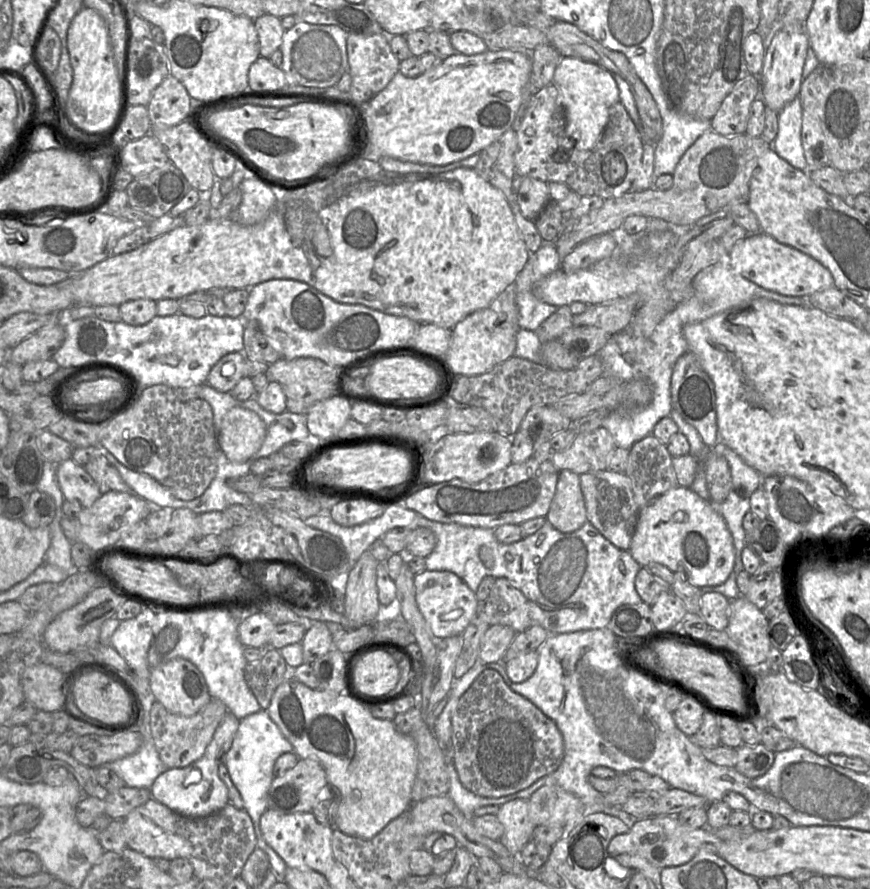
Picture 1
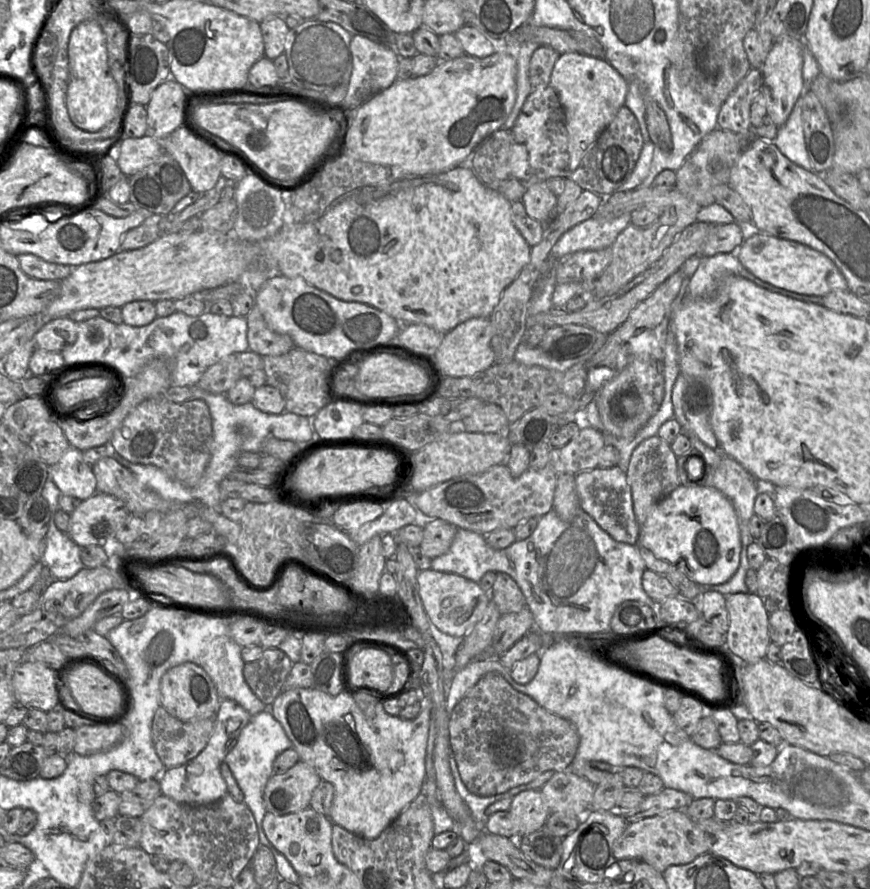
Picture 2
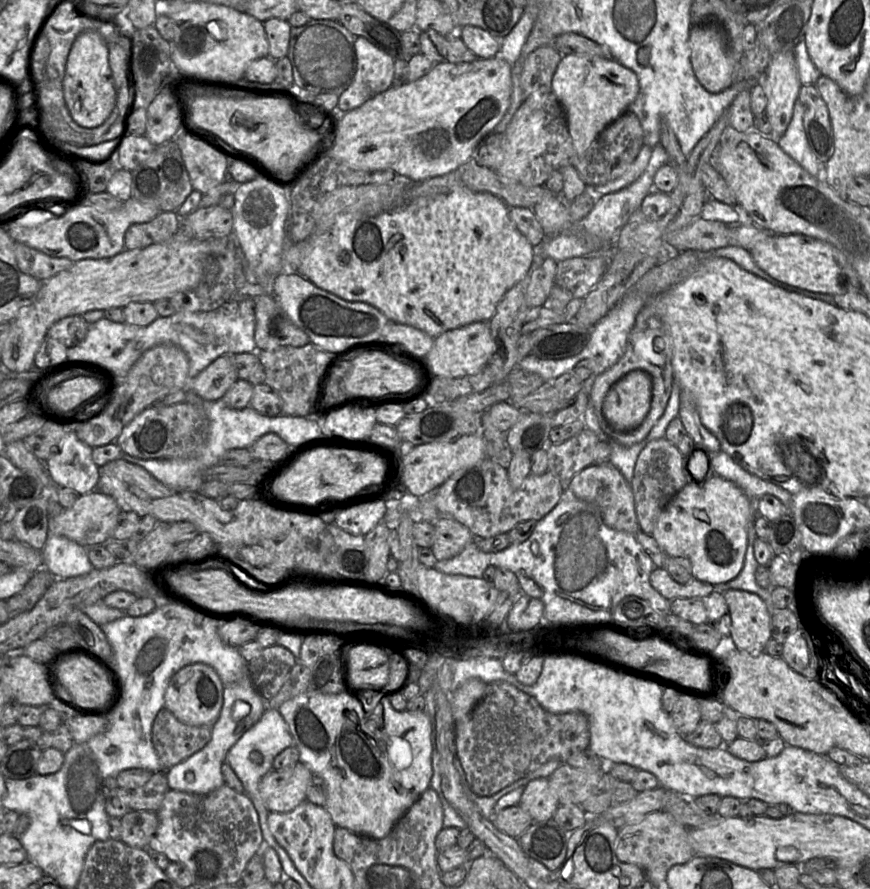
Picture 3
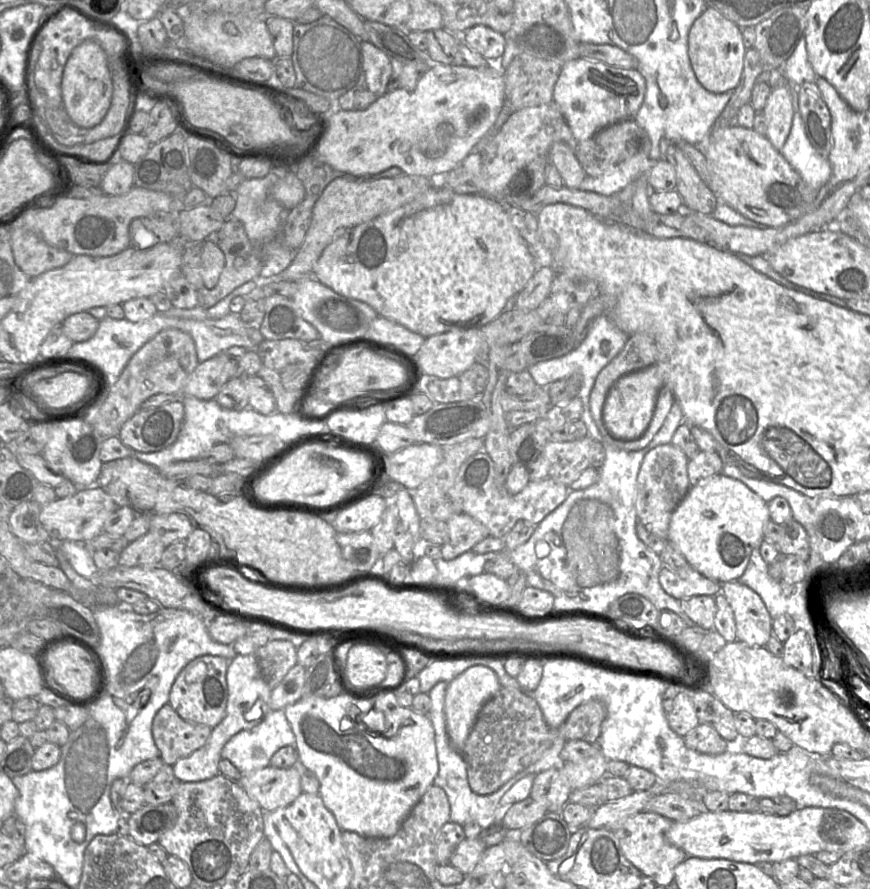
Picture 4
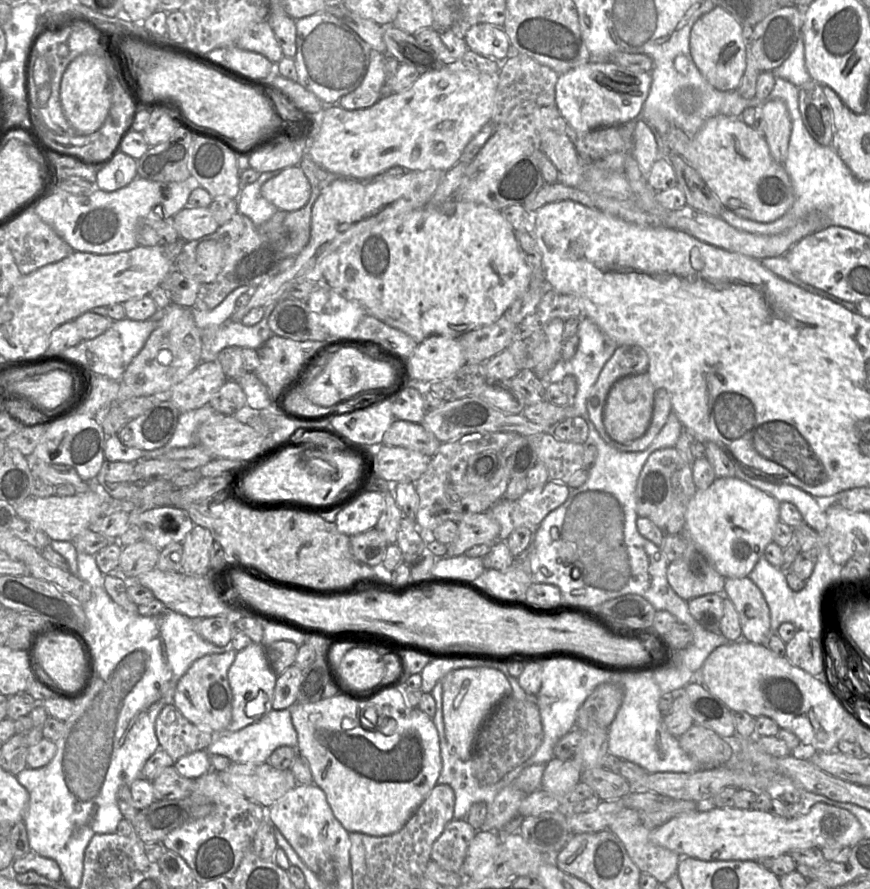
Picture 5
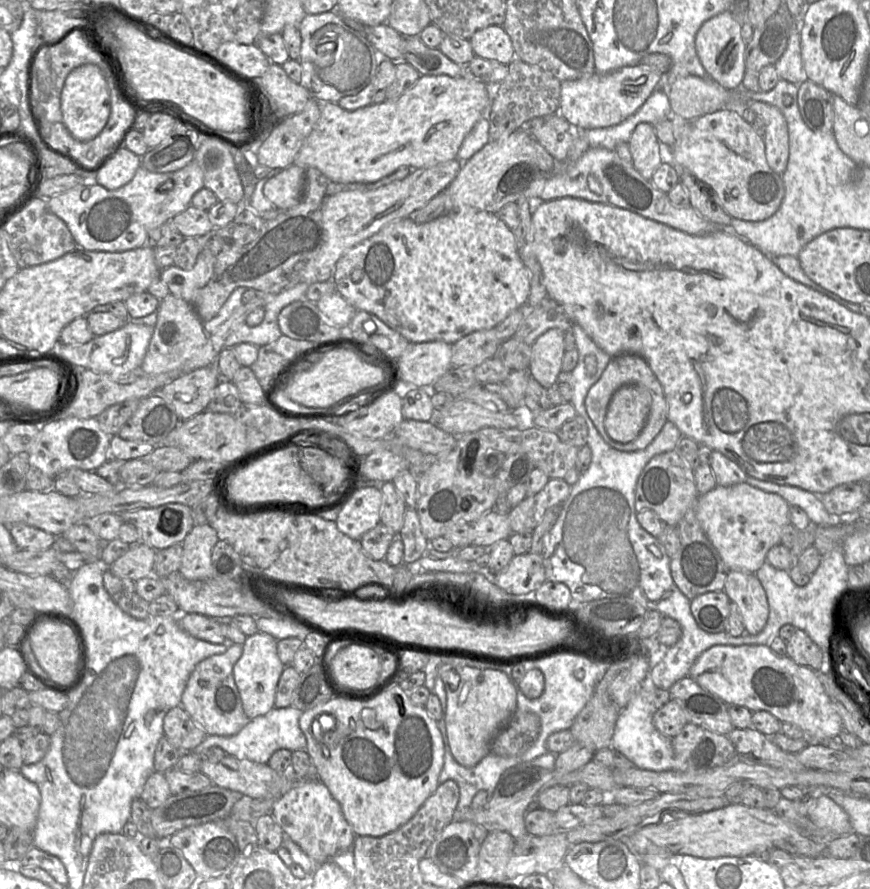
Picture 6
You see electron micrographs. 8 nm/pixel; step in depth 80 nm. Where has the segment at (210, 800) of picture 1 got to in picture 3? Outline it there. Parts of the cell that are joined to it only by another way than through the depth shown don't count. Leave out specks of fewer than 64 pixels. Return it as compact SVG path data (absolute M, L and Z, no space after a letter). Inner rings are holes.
M246 665L246 674L238 681L230 683L224 687L223 705L219 717L211 726L212 734L210 741L198 752L194 753L182 762L174 765L170 769L165 770L170 790L194 794L207 794L224 785L225 781L221 773L221 766L225 762L226 754L228 753L229 749L239 740L239 738L259 721L266 709L267 702L253 687L248 676Z

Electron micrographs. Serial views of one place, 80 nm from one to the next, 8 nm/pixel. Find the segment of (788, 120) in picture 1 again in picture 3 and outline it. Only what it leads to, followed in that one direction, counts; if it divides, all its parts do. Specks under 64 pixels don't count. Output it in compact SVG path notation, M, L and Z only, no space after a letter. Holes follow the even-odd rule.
M797 99L785 133L777 140L780 148L811 176L821 179L821 164L813 154L803 124L804 108Z

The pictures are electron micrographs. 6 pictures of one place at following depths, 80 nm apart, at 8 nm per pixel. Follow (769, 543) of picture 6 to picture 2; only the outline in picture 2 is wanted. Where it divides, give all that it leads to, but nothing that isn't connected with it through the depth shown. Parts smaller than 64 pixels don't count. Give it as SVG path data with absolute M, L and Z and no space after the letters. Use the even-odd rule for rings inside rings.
M679 485L656 503L640 527L638 545L676 566L698 585L727 582L740 564L741 537L732 502L718 489Z

